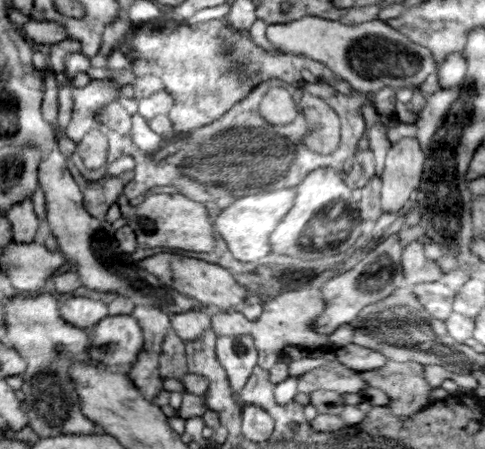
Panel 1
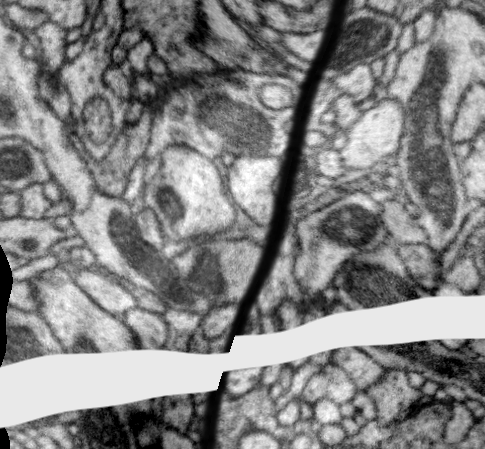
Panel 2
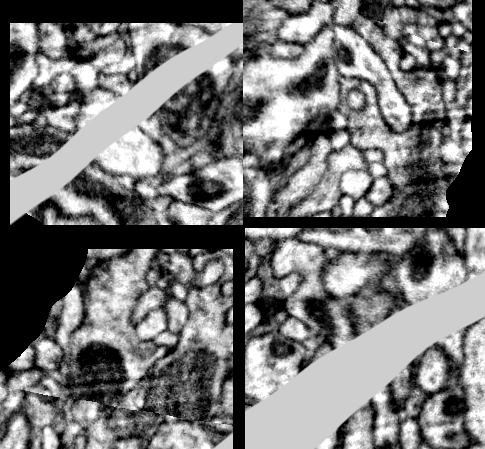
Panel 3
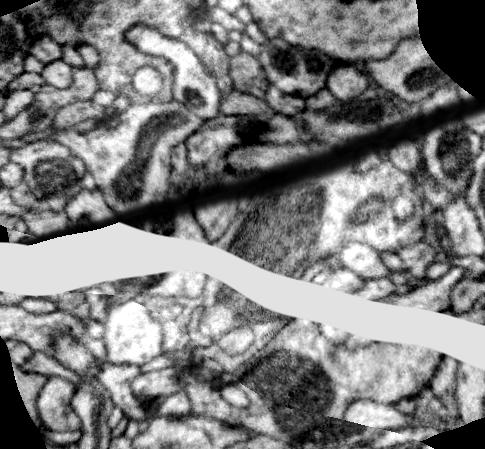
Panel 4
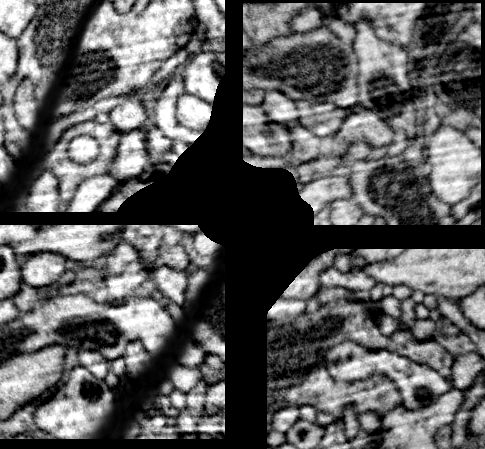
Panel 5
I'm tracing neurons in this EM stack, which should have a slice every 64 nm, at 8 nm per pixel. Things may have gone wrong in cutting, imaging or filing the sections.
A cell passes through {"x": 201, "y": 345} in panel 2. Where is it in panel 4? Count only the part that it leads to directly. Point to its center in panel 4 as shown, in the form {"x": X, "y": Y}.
{"x": 246, "y": 74}

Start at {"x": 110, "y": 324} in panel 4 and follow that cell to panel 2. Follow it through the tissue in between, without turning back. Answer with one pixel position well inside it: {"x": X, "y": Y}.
{"x": 375, "y": 132}

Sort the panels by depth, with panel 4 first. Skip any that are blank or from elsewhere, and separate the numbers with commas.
4, 3, 5, 1, 2

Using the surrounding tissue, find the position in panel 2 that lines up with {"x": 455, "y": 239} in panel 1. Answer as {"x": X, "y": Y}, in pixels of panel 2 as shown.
{"x": 446, "y": 205}

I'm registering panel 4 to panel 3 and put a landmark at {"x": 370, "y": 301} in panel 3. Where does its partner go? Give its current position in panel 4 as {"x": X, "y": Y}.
{"x": 379, "y": 121}

